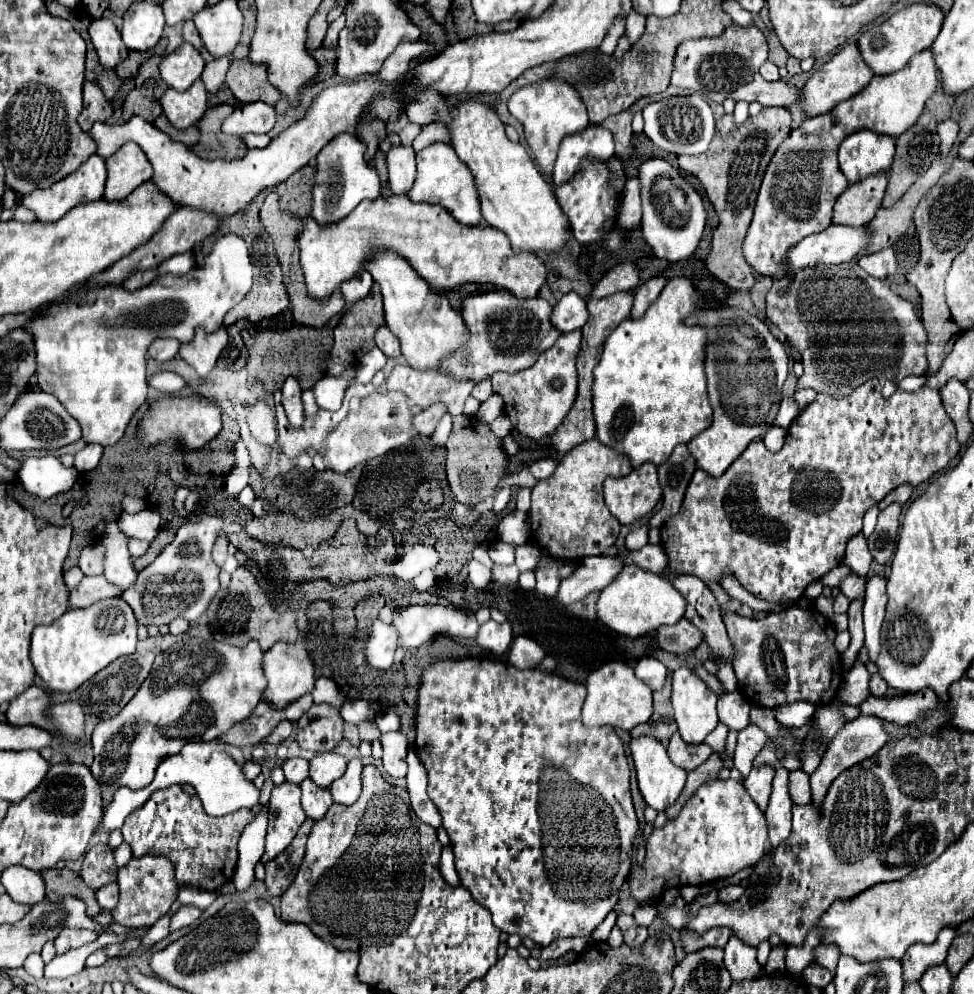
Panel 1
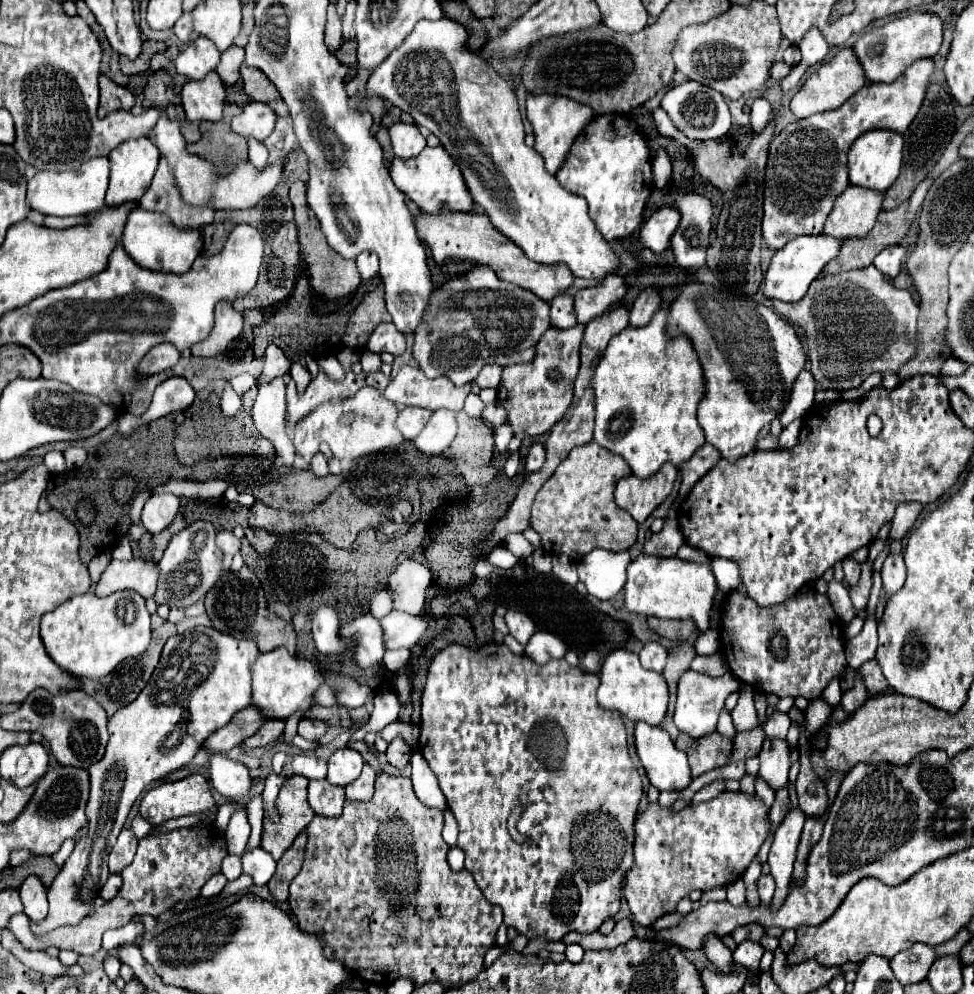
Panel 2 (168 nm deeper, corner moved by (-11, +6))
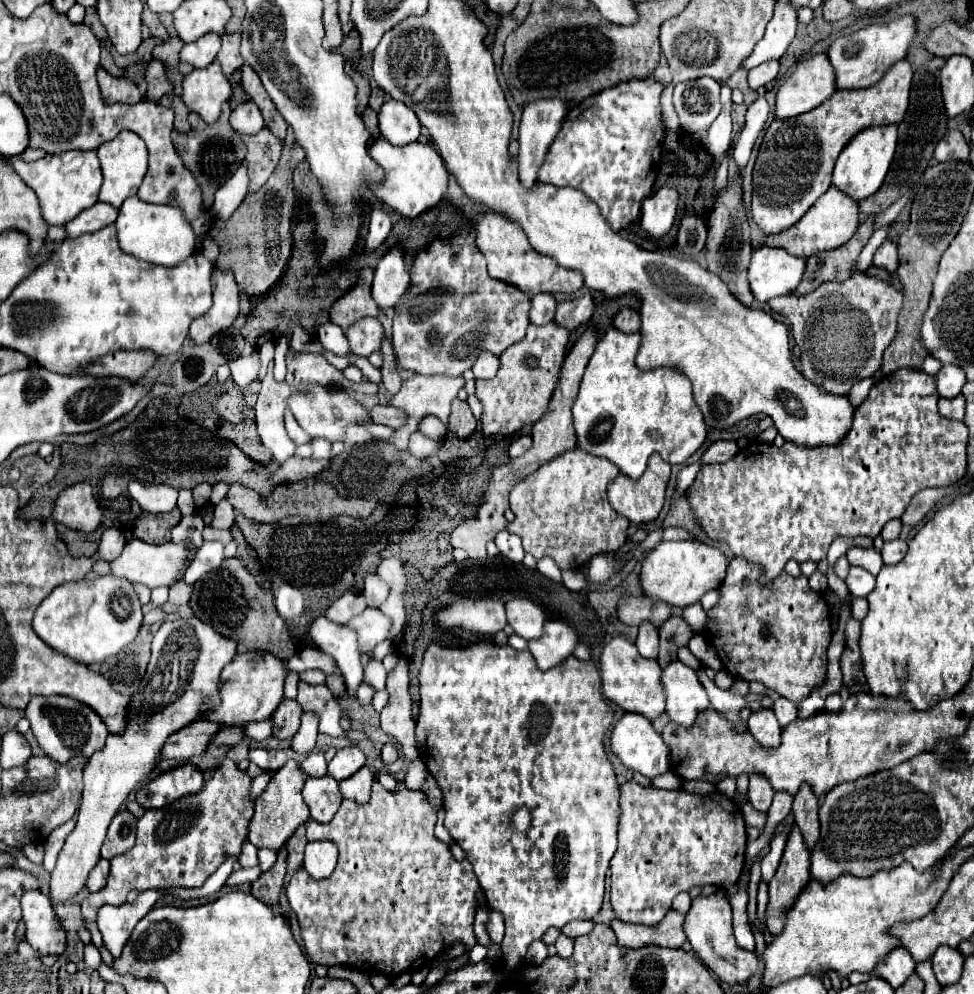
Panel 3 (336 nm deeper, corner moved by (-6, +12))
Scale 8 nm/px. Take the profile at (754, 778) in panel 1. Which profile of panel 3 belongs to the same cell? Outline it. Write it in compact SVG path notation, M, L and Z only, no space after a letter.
M762 706L760 710L752 712L746 720L746 726L756 742L764 748L774 748L780 742L780 724L770 706Z

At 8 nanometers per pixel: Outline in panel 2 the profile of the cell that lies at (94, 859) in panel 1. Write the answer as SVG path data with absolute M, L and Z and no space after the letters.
M123 828L115 846L109 852L109 872L111 874L119 874L125 866L129 866L133 862L137 850L137 838L133 836L133 832L129 828Z

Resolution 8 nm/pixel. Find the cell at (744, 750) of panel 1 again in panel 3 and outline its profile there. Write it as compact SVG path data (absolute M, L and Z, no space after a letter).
M778 698L772 708L774 708L774 714L776 714L780 726L790 724L798 716L798 704L792 704L790 700L784 700L784 698Z

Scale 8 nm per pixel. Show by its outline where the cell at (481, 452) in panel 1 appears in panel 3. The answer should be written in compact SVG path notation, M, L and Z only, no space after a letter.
M462 400L452 402L452 412L448 418L448 428L458 436L458 438L468 438L476 430L476 418L472 416L470 408Z

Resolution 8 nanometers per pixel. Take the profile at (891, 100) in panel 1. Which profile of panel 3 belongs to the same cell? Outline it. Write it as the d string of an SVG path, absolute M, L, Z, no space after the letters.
M906 60L892 64L882 80L864 90L834 92L818 108L796 118L774 120L764 134L754 164L752 218L766 232L776 234L796 224L808 208L830 188L834 162L842 148L864 128L898 124L908 108L912 68Z

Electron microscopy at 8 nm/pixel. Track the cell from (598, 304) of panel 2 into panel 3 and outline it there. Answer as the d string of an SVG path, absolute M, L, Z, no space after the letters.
M590 294L576 298L576 300L560 302L556 308L556 314L554 314L554 324L562 326L566 330L576 330L578 326L582 326L590 320L592 310L594 310L594 302L592 302Z

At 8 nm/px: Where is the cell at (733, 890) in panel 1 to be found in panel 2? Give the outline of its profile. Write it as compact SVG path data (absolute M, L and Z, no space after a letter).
M769 874L769 876L761 876L759 880L757 880L757 892L759 892L759 898L761 898L761 902L771 902L771 898L773 898L773 892L775 892L775 882L773 882L773 876Z

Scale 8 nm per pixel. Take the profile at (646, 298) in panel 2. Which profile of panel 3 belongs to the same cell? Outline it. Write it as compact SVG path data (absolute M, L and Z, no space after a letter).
M624 308L624 310L620 310L620 312L614 316L612 324L614 324L616 330L620 330L620 332L624 332L624 334L634 334L634 332L638 332L638 328L640 328L640 316L638 316L638 312L632 312L632 310Z

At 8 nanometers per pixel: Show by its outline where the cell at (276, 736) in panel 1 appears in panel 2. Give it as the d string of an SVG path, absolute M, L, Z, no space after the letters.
M267 720L265 726L261 726L261 730L259 730L255 736L247 738L241 746L243 746L243 748L267 746L267 744L275 742L275 740L283 734L283 730L285 730L285 720Z

